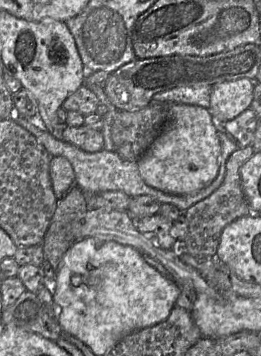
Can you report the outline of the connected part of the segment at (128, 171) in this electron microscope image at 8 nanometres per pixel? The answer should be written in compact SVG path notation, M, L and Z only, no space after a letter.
M86 78L84 85L91 89L98 99L100 103L106 105L108 107L108 112L103 118L103 127L100 130L103 136L103 149L90 153L81 150L80 148L66 142L65 140L56 138L53 134L48 132L44 126L43 121L40 116L37 114L32 118L24 118L18 117L17 122L26 127L26 129L33 134L37 141L42 144L45 149L52 156L61 156L66 158L71 164L74 172L75 172L75 185L78 186L84 196L86 194L93 194L101 191L122 191L130 197L138 196L138 195L149 195L152 198L156 199L160 203L171 203L176 205L182 212L186 211L192 205L197 203L200 200L208 197L212 192L214 192L223 182L225 173L226 173L226 162L229 156L239 148L236 142L230 138L225 132L218 132L220 145L221 145L221 153L219 156L219 172L217 177L205 188L189 193L189 194L171 194L154 187L149 186L141 177L137 162L124 160L119 156L119 154L115 151L115 144L112 140L112 123L118 112L118 110L111 105L111 102L108 96L105 93L105 90L101 86L88 84L86 83Z

